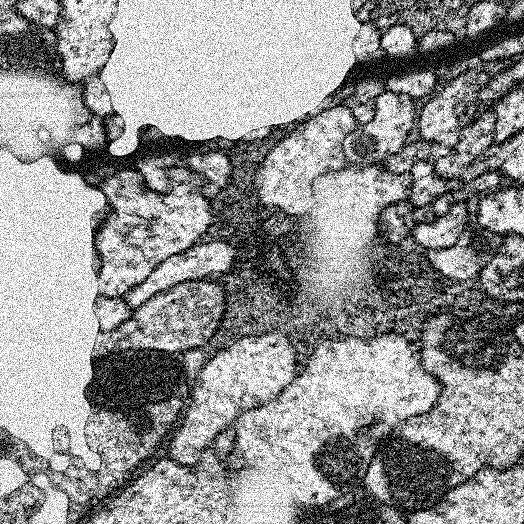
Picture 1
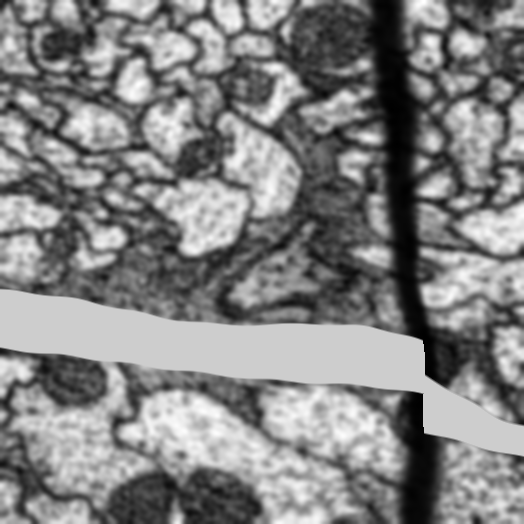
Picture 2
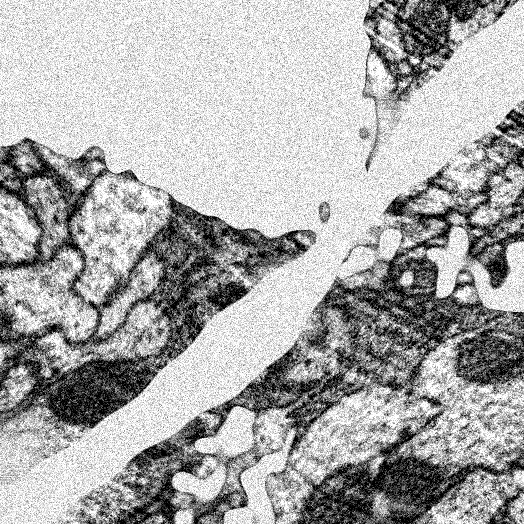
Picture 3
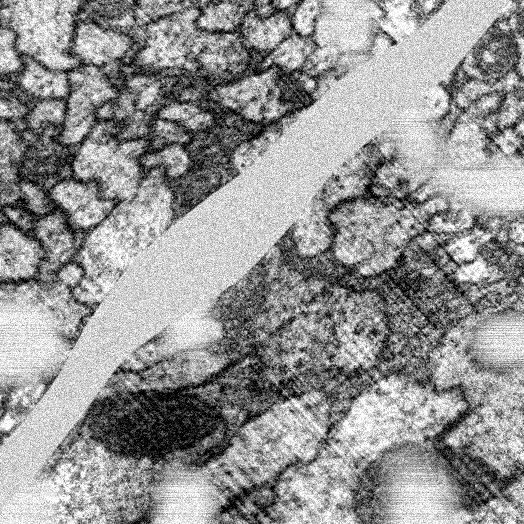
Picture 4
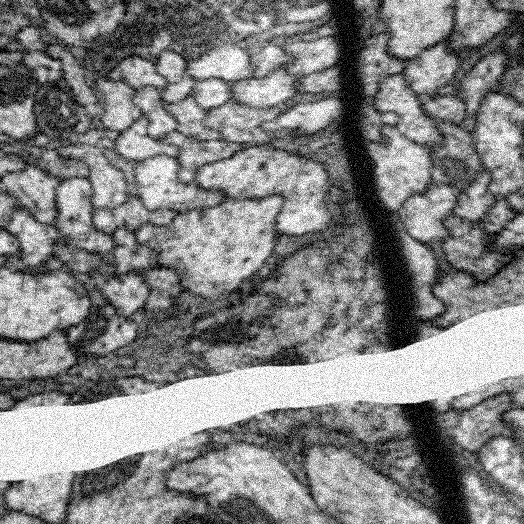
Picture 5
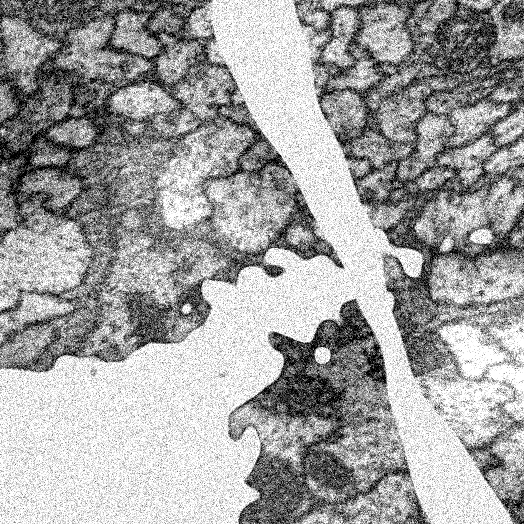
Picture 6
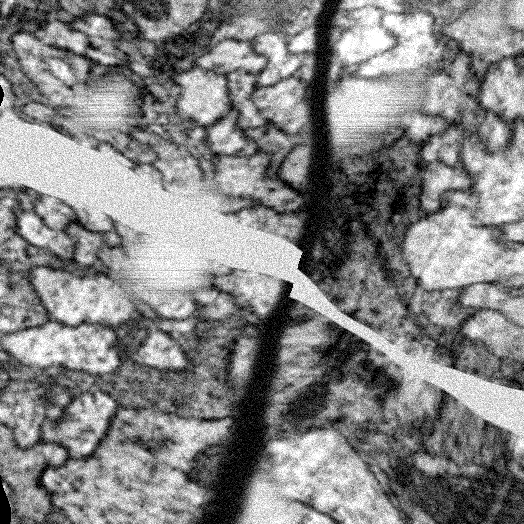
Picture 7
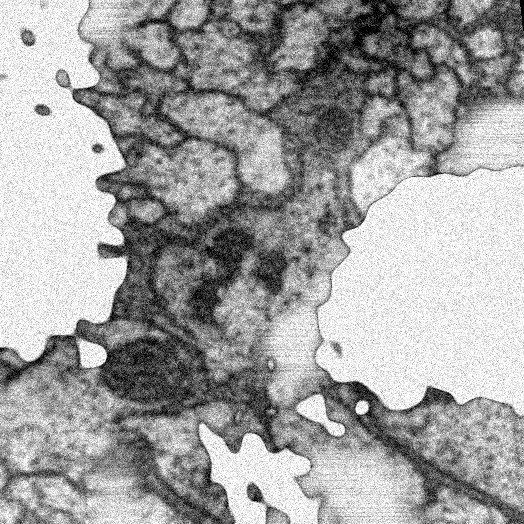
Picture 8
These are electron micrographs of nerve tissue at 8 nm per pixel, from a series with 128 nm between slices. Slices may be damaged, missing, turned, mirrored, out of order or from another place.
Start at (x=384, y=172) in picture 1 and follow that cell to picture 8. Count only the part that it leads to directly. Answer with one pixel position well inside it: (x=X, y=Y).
(x=197, y=178)

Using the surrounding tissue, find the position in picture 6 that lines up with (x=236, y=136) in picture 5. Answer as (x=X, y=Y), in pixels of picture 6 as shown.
(x=224, y=109)

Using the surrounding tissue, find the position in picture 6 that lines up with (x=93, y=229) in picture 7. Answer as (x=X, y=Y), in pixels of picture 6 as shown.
(x=460, y=143)

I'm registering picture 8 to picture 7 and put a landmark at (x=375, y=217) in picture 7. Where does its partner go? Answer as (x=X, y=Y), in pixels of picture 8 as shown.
(x=316, y=150)

